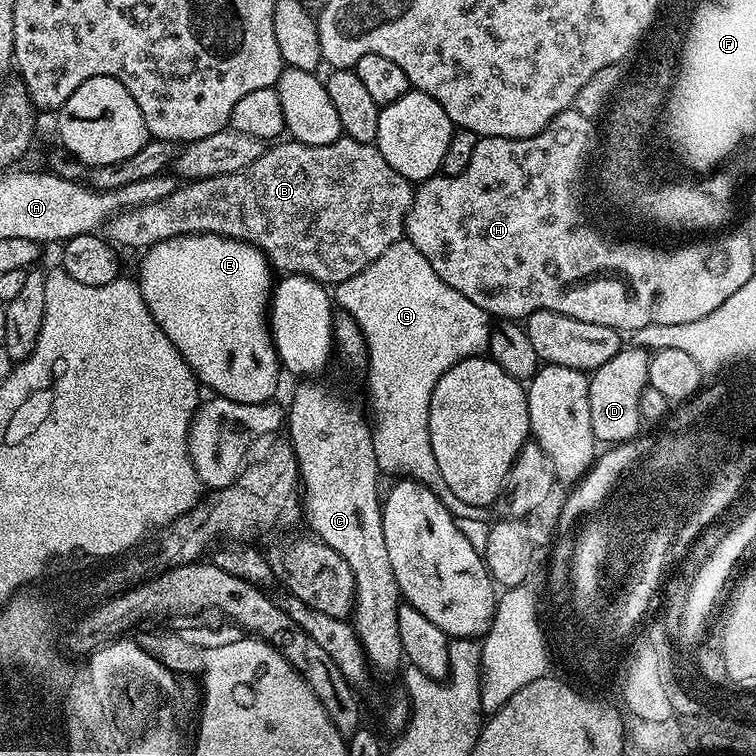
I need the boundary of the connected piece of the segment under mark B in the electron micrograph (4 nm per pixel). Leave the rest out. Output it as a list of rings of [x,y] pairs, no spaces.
[[[343,134],[326,146],[300,144],[294,139],[289,139],[287,141],[288,144],[280,143],[284,142],[276,142],[271,146],[265,147],[262,158],[258,158],[258,162],[250,162],[250,166],[246,166],[246,170],[234,170],[234,174],[218,174],[214,178],[190,180],[181,183],[170,194],[166,194],[166,198],[158,198],[158,202],[146,202],[144,206],[125,208],[117,212],[106,225],[107,239],[121,249],[124,247],[147,250],[158,242],[166,242],[170,238],[189,236],[190,234],[225,236],[226,238],[241,240],[247,244],[253,244],[267,258],[269,265],[277,273],[309,276],[311,280],[317,280],[318,283],[325,286],[335,286],[346,282],[346,278],[354,278],[354,274],[366,270],[366,266],[370,266],[370,262],[374,262],[374,258],[378,258],[384,251],[390,250],[390,246],[394,246],[394,242],[405,239],[404,223],[406,222],[406,214],[412,205],[414,184],[413,181],[402,178],[402,174],[398,174],[398,170],[394,170],[394,166],[390,166],[390,162],[386,162],[386,158],[382,158],[382,154],[375,144],[358,142],[354,138]]]

